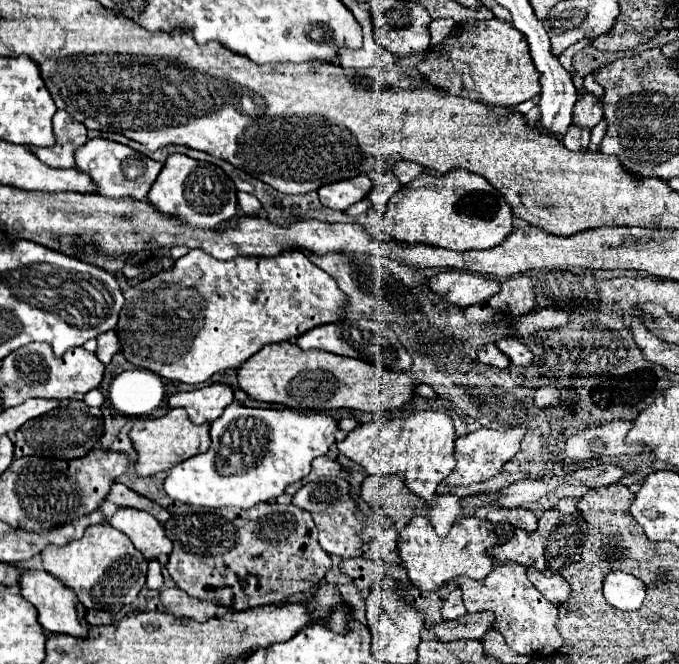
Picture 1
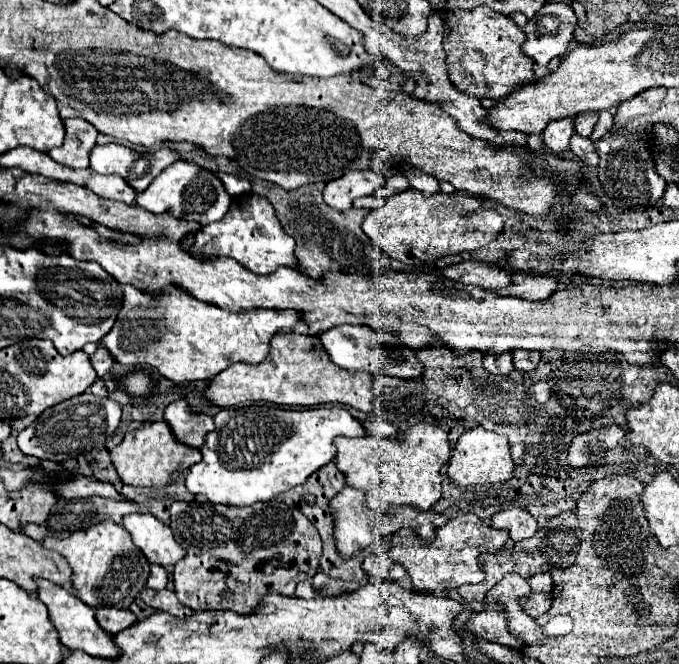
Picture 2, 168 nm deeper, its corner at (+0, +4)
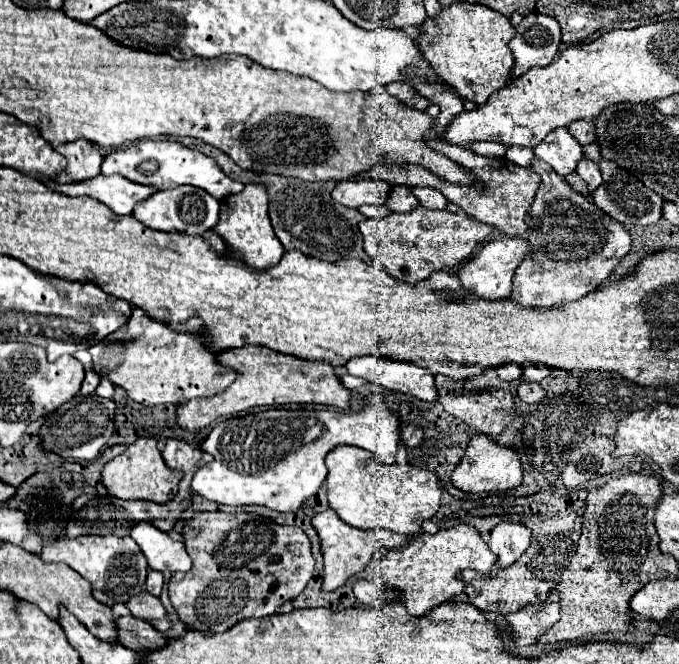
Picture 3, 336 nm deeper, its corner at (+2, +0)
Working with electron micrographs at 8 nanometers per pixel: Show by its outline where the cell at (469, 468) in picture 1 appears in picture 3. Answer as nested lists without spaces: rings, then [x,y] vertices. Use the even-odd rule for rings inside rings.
[[[474,434],[472,440],[468,442],[468,448],[466,448],[460,464],[452,472],[452,484],[458,490],[471,494],[503,492],[522,484],[522,464],[510,448],[500,446],[498,442],[490,440],[486,434]]]

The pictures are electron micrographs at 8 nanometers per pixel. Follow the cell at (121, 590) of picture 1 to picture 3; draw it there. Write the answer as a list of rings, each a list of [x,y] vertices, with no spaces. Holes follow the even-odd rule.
[[[78,536],[72,540],[60,538],[46,544],[40,558],[44,562],[66,562],[72,570],[76,570],[92,584],[92,596],[108,608],[118,602],[128,602],[134,594],[142,592],[148,574],[146,558],[130,536]]]

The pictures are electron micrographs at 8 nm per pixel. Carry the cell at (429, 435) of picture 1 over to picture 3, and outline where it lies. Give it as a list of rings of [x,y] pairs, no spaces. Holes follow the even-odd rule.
[[[338,444],[326,456],[328,502],[338,516],[356,528],[386,528],[398,534],[416,536],[426,518],[432,518],[440,508],[440,486],[434,472],[418,464],[386,466],[368,450],[358,446]]]

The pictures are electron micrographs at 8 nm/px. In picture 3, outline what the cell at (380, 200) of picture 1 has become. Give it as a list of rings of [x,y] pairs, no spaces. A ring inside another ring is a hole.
[[[392,186],[388,200],[386,200],[386,208],[392,212],[410,212],[418,206],[418,198],[412,194],[410,188],[406,186]]]

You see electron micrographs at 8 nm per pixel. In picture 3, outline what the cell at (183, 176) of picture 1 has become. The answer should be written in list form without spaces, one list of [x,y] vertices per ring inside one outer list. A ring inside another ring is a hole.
[[[176,186],[172,190],[158,190],[146,200],[138,202],[134,208],[134,216],[148,228],[162,232],[184,232],[184,234],[202,234],[212,230],[218,224],[218,208],[220,202],[214,200],[206,190],[196,186]]]

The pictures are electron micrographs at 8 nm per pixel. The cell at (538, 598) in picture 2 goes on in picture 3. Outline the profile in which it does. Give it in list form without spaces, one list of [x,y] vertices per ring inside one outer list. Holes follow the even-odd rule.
[[[550,592],[548,600],[540,606],[524,606],[516,612],[506,614],[506,620],[512,630],[512,644],[516,648],[530,646],[538,636],[542,636],[556,620],[560,618],[560,598]]]

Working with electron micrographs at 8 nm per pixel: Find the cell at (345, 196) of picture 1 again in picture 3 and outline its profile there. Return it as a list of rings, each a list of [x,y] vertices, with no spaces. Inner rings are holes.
[[[358,178],[358,180],[344,180],[338,182],[332,190],[332,198],[348,208],[358,208],[362,204],[384,204],[388,198],[390,184],[384,180],[370,180],[370,178]]]

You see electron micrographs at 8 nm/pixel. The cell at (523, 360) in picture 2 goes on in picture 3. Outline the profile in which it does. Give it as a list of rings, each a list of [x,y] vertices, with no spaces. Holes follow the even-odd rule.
[[[524,364],[522,366],[522,380],[528,382],[540,382],[550,374],[548,366],[538,366],[538,364]]]

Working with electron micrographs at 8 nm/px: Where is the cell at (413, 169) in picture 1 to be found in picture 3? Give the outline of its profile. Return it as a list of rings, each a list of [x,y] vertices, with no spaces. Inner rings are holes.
[[[414,188],[412,192],[424,208],[432,208],[432,210],[446,208],[446,198],[434,188]]]

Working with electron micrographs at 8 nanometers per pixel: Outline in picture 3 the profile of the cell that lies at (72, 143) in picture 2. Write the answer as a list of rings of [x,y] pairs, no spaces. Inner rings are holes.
[[[80,138],[74,142],[64,142],[56,150],[68,160],[68,166],[62,172],[58,172],[56,182],[78,182],[100,174],[102,156],[90,140]]]

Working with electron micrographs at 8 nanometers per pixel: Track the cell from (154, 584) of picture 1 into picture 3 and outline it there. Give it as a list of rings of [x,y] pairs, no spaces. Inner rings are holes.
[[[150,570],[150,574],[148,574],[148,580],[146,580],[146,590],[148,590],[150,594],[154,594],[154,596],[160,596],[160,592],[162,592],[162,586],[164,586],[164,576],[162,576],[160,572],[154,572],[154,570]]]

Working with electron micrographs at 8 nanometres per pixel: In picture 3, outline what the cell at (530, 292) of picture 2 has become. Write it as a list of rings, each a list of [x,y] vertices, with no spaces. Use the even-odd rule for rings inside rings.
[[[538,158],[530,168],[540,176],[540,186],[530,208],[532,254],[518,266],[513,277],[510,300],[526,308],[550,308],[574,302],[598,288],[620,258],[630,250],[630,236],[620,222],[604,214],[592,198],[572,190],[562,176]]]

